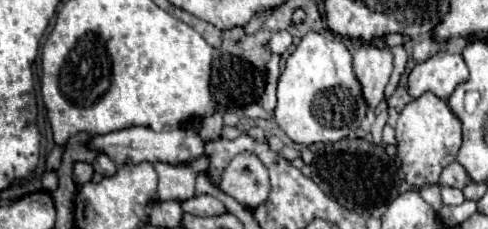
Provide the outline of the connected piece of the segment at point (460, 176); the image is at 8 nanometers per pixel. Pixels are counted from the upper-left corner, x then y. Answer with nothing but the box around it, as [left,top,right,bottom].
[439,162,469,188]

